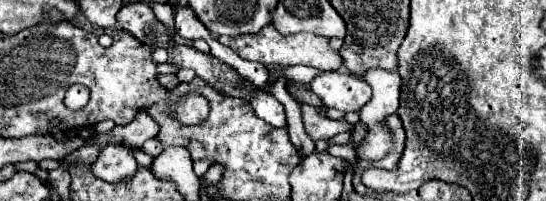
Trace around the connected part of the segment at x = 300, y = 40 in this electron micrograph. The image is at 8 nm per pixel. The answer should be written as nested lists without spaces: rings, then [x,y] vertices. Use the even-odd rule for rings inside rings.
[[[266,25],[260,33],[254,35],[238,35],[238,37],[218,37],[218,41],[226,47],[230,47],[234,53],[238,53],[242,59],[258,61],[264,65],[310,65],[320,71],[338,71],[342,67],[342,57],[338,51],[334,51],[328,45],[326,37],[314,35],[314,33],[296,33],[296,35],[280,35],[274,25]]]

